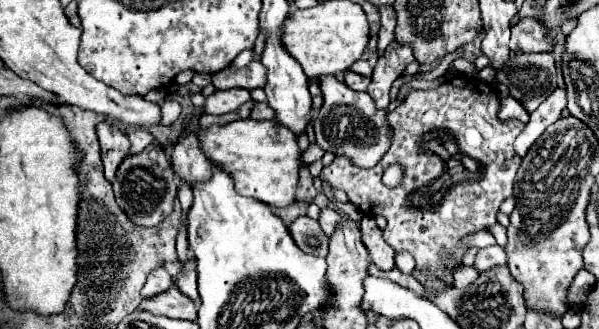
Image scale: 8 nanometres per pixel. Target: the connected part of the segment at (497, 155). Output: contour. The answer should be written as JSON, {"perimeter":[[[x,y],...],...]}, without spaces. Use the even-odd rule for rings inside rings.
{"perimeter":[[[457,76],[445,80],[441,86],[433,90],[411,90],[405,102],[387,114],[393,126],[393,140],[389,152],[383,160],[369,170],[353,168],[349,160],[333,160],[321,172],[321,180],[327,180],[333,188],[343,190],[349,200],[365,214],[381,214],[387,218],[387,230],[383,232],[385,242],[395,248],[397,252],[407,250],[415,256],[417,268],[421,268],[427,276],[435,276],[445,284],[453,284],[453,272],[461,266],[461,256],[465,248],[461,248],[461,238],[485,230],[493,226],[497,220],[499,206],[505,198],[513,196],[515,174],[519,168],[519,160],[513,152],[513,142],[523,130],[521,120],[507,120],[501,122],[497,118],[499,96],[491,90],[491,86],[479,78]],[[389,164],[403,164],[405,166],[405,182],[399,188],[387,188],[381,182],[383,170]],[[439,250],[455,250],[457,260],[441,262],[437,256]]]}

